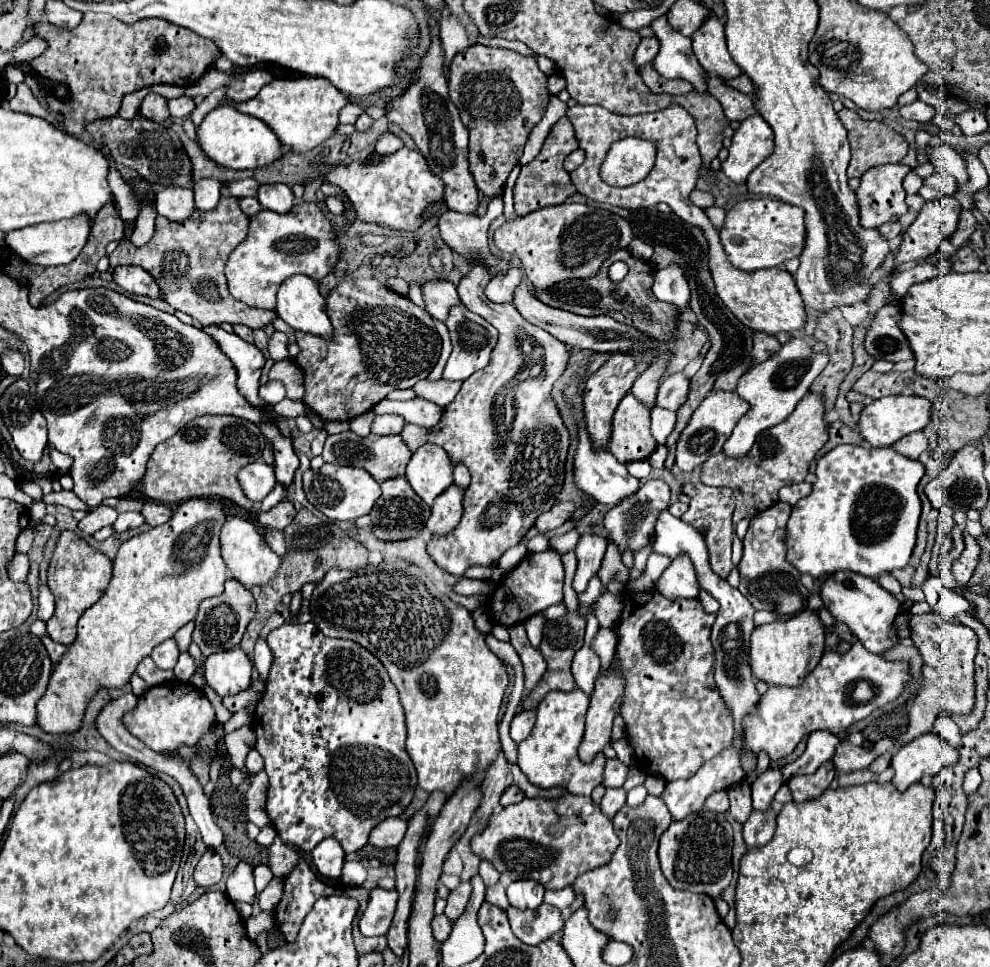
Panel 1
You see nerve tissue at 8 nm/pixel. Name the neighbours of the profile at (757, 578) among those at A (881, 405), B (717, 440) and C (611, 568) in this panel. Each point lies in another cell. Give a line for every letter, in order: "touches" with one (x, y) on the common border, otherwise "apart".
A: apart
B: apart
C: apart

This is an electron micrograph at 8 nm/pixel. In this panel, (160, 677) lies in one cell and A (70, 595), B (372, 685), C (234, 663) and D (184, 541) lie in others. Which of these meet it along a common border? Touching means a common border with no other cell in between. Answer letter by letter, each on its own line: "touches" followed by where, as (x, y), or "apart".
A: apart
B: apart
C: apart
D: touches (139, 662)

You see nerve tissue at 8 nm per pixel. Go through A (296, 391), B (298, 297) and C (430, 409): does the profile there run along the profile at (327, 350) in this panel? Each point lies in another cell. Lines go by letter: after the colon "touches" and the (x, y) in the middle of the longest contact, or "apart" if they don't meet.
A: touches (303, 377)
B: touches (329, 322)
C: touches (379, 403)

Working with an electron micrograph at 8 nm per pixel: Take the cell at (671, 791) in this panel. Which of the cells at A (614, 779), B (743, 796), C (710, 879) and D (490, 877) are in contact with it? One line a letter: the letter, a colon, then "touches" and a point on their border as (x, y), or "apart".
A: apart
B: touches (736, 784)
C: touches (687, 815)
D: apart

